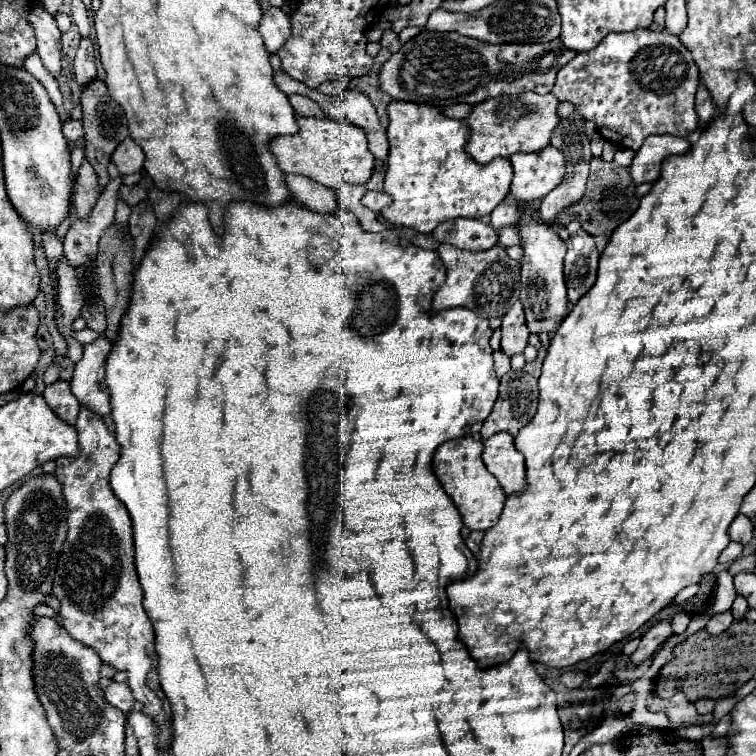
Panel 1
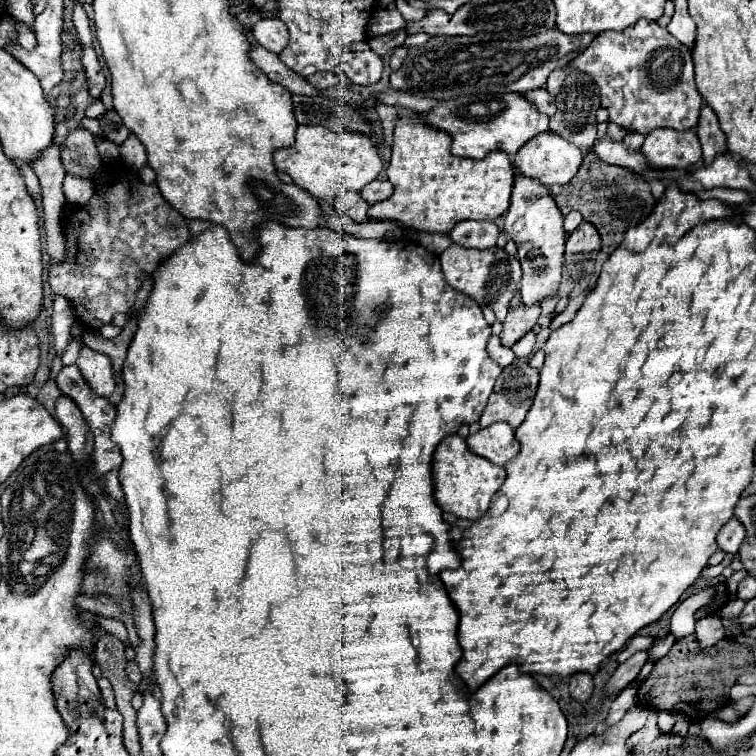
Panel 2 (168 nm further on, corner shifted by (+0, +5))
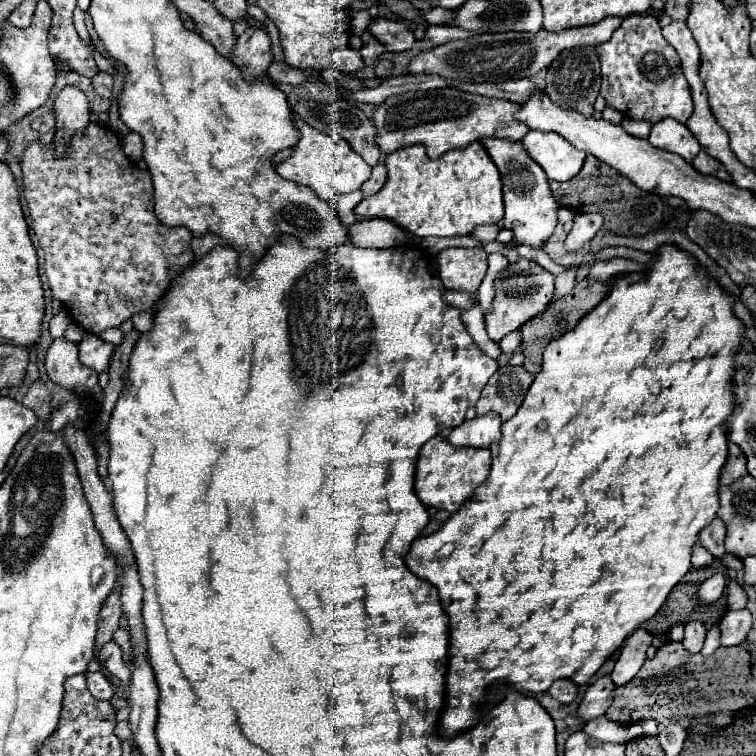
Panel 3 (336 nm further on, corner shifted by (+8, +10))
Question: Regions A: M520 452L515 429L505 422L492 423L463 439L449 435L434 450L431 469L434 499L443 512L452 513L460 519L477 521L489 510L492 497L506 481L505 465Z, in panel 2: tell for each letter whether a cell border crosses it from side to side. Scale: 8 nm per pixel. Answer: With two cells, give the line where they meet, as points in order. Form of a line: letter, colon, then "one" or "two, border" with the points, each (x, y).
A: two, border (465, 439), (465, 444), (472, 452), (504, 467)

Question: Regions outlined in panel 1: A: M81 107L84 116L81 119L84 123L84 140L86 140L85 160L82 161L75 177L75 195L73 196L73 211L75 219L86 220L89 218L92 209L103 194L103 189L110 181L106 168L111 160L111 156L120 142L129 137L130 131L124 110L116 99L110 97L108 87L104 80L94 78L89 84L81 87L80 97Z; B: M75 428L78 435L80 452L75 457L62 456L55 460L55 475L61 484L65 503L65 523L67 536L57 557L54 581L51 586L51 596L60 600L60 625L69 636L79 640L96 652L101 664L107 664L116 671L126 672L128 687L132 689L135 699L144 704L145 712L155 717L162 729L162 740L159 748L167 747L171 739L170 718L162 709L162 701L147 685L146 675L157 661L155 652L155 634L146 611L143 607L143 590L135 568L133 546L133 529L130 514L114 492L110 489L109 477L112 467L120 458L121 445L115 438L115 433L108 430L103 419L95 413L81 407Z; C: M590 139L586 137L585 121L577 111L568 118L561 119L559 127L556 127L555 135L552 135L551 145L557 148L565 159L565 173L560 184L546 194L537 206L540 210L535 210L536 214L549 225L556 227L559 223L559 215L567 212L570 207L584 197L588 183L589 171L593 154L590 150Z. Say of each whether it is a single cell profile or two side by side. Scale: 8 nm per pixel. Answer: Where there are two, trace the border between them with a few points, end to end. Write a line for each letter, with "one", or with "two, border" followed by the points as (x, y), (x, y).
A: two, border (85, 158), (93, 167), (102, 189)
B: one
C: one

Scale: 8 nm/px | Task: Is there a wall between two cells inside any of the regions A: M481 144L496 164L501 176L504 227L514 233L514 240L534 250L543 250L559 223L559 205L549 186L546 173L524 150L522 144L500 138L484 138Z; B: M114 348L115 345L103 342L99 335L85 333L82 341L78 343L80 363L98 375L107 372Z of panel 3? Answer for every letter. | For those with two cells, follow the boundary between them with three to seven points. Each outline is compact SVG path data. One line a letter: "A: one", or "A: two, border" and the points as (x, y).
A: one
B: one

